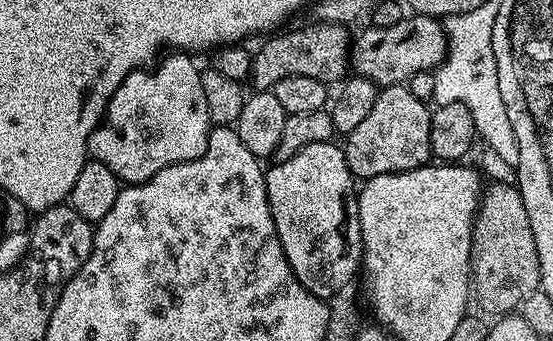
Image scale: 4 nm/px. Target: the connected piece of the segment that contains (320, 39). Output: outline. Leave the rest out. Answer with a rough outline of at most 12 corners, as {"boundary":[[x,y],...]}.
{"boundary":[[317,21],[253,53],[252,88],[287,75],[340,82],[351,33]]}

